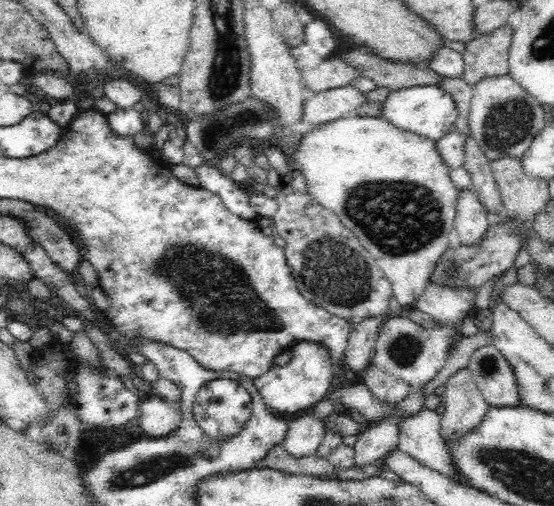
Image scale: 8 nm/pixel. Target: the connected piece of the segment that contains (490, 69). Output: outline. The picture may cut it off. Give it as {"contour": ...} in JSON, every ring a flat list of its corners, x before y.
{"contour":[[503,25,487,35,467,42,462,53,465,60,465,73,462,79,474,87,483,79,507,74,512,36,513,29,509,25]]}

